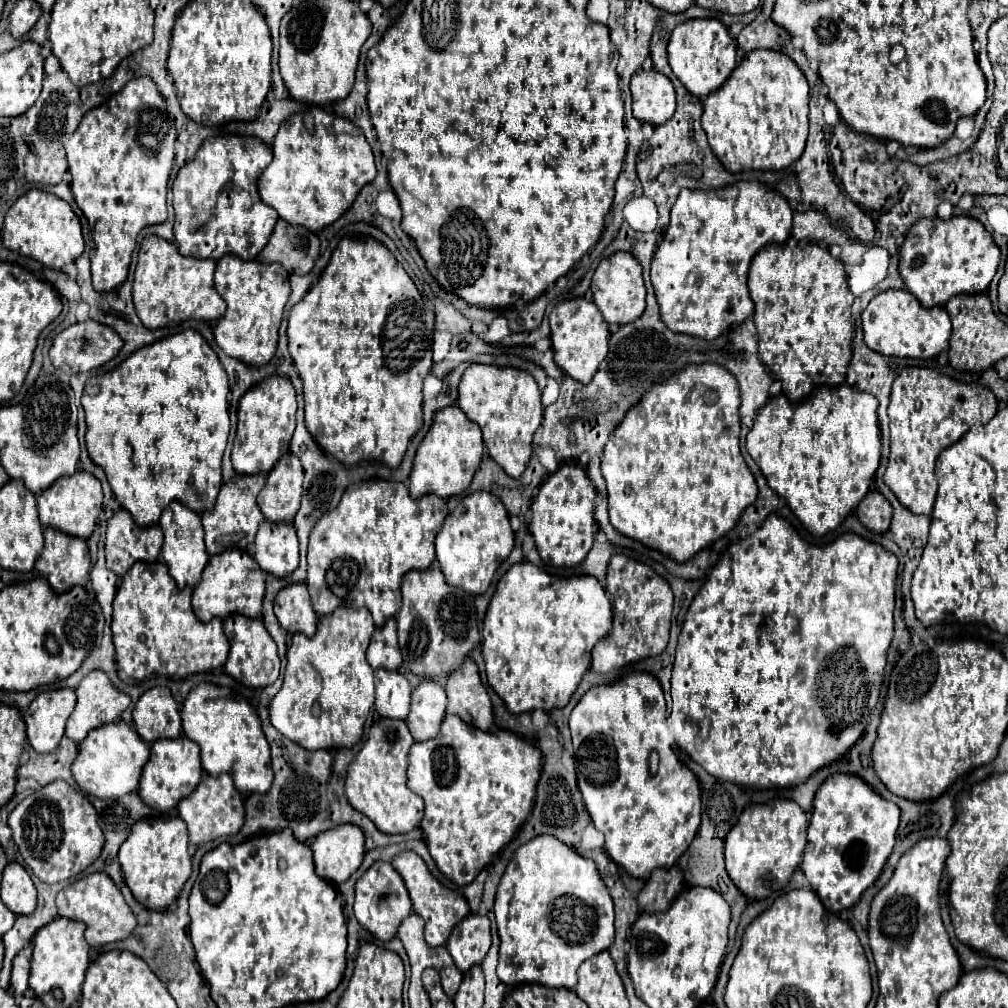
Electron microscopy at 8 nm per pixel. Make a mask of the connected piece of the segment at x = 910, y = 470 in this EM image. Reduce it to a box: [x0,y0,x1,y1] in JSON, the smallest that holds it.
[884,368,998,514]

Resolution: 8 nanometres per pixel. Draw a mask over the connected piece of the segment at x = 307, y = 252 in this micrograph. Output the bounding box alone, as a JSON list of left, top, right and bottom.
[258,220,320,274]

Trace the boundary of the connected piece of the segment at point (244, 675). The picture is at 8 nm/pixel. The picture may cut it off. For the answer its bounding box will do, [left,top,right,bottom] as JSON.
[224,616,280,688]

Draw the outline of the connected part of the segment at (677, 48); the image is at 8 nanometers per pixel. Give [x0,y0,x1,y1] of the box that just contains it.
[668,18,738,98]

